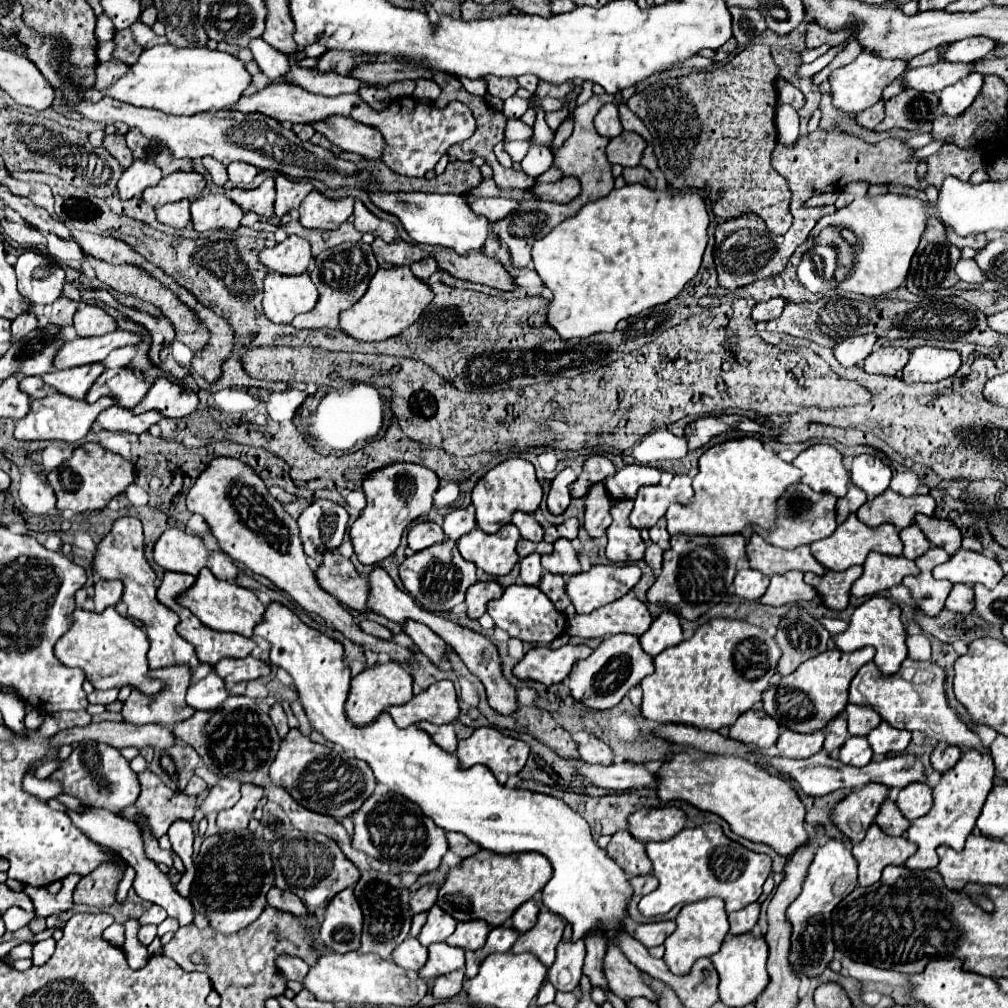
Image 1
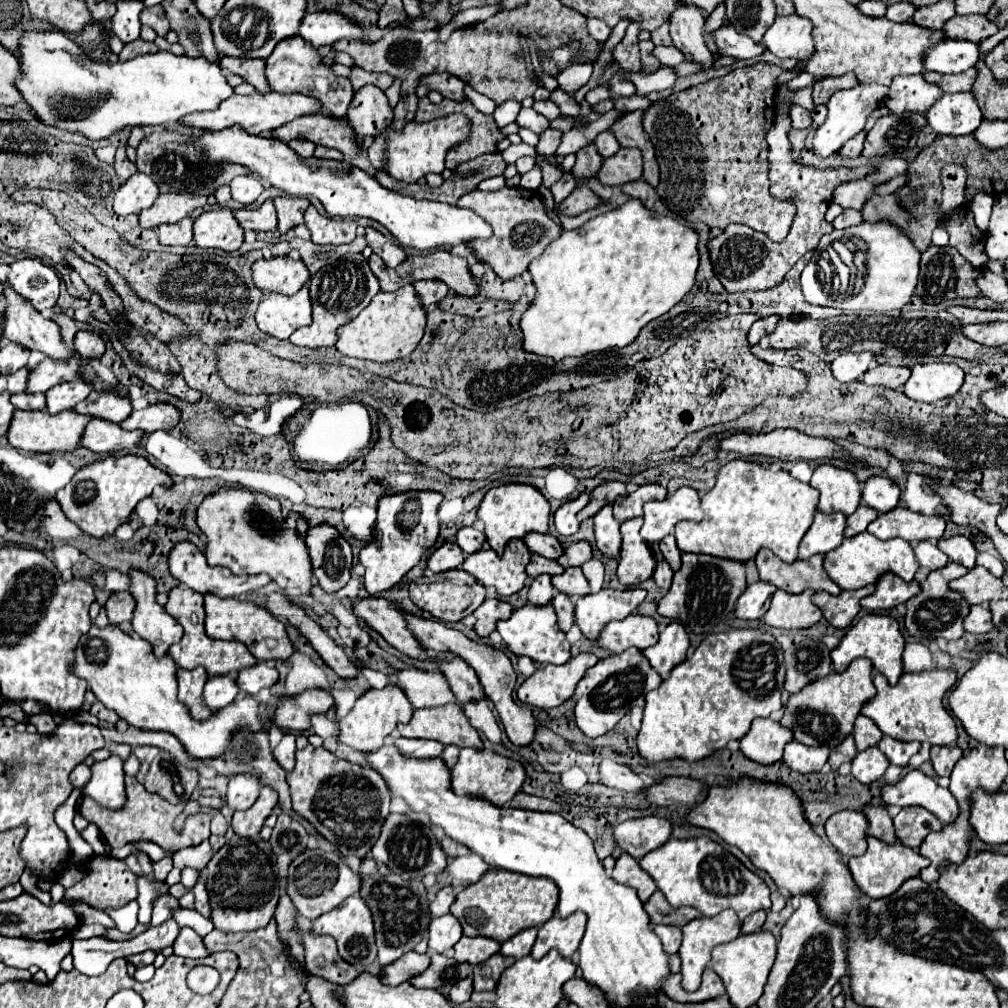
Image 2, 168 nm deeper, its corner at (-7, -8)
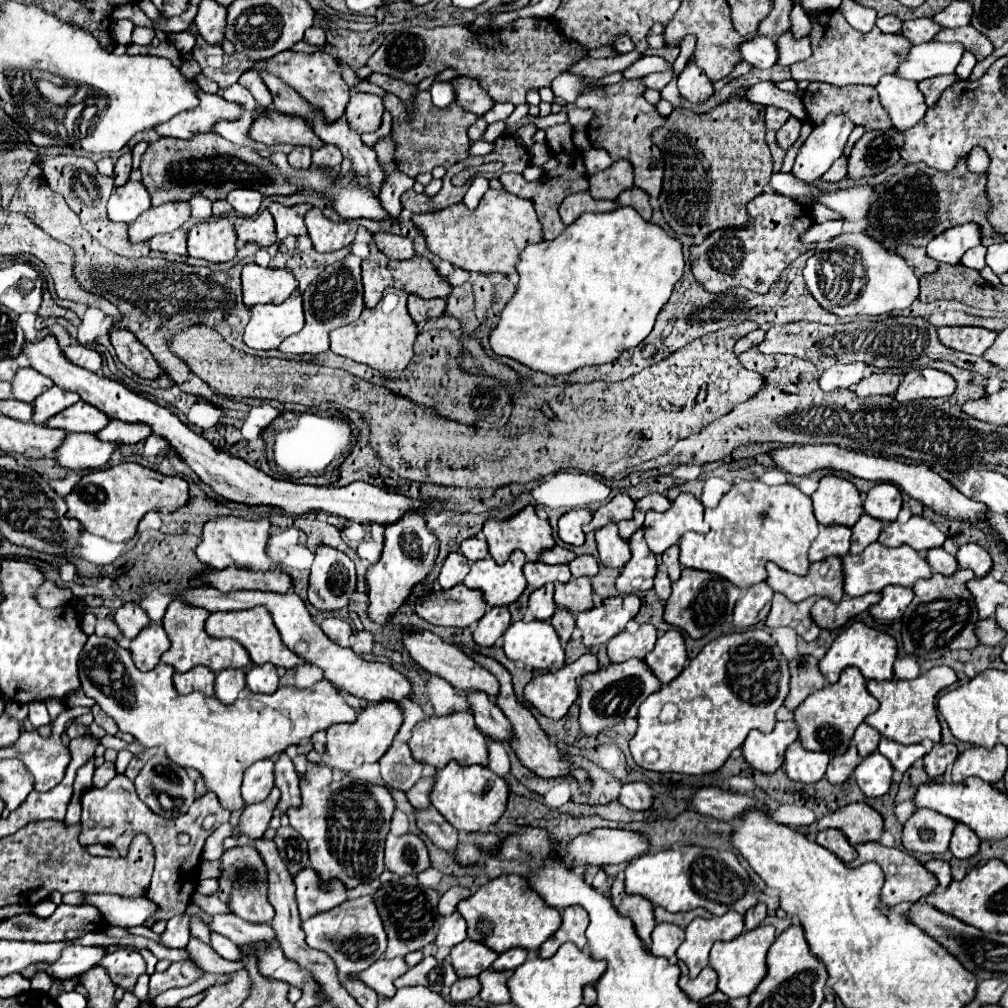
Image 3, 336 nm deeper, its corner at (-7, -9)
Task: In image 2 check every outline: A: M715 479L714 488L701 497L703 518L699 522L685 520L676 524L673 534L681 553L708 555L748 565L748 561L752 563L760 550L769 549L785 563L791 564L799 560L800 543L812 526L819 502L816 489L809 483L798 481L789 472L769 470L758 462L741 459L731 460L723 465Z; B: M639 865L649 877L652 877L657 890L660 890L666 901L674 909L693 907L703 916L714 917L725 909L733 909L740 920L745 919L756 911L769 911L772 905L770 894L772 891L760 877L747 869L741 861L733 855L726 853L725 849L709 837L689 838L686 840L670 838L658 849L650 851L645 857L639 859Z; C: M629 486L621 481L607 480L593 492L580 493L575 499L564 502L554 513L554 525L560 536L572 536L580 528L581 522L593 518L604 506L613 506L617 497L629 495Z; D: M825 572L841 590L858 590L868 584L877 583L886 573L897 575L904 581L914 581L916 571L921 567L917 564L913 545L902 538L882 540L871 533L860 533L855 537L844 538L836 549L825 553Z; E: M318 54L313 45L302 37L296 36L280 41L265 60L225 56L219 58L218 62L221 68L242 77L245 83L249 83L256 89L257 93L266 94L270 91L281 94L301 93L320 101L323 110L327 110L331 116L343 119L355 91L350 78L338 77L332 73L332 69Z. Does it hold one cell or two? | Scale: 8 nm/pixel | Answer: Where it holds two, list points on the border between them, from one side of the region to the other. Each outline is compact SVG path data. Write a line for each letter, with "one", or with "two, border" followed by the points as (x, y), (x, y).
A: one
B: one
C: two, border (590, 495), (587, 504), (577, 513), (576, 517), (580, 522)
D: one
E: two, border (265, 60), (264, 73), (271, 90)

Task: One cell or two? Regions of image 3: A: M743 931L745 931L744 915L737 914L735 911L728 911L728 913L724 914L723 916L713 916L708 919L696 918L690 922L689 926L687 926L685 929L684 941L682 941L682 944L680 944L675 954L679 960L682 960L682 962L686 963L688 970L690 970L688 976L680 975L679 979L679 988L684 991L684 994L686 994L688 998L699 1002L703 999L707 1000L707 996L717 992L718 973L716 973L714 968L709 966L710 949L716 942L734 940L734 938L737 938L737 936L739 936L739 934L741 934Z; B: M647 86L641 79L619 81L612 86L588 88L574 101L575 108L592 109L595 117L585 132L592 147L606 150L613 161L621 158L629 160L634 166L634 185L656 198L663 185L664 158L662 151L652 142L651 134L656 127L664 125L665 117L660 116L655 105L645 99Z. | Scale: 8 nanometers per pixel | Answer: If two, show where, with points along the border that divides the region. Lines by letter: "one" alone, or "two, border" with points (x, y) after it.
A: two, border (708, 965), (693, 979), (686, 976)
B: one

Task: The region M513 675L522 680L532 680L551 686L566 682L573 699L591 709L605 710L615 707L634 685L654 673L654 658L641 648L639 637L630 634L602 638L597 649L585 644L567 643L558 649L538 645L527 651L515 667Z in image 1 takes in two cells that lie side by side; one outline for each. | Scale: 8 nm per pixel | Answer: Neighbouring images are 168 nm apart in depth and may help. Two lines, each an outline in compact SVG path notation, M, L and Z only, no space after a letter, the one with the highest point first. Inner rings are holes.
M630 634L611 635L602 638L590 657L574 663L565 682L573 699L591 709L605 710L615 707L634 685L654 673L654 658L641 648L639 637Z
M567 643L558 649L538 645L527 651L515 667L513 675L551 686L568 678L574 663L590 657L593 649L585 644Z

